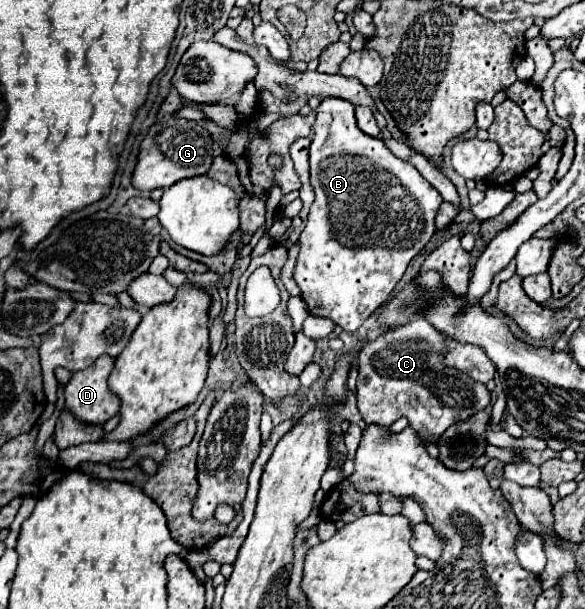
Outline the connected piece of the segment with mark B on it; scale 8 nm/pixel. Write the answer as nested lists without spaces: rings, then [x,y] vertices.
[[[325,97],[317,109],[315,137],[311,141],[311,187],[315,201],[299,237],[301,251],[293,275],[311,315],[327,317],[343,331],[355,331],[387,301],[409,261],[435,233],[435,215],[443,197],[411,163],[395,157],[383,139],[367,137],[357,127],[353,103],[339,97]]]

